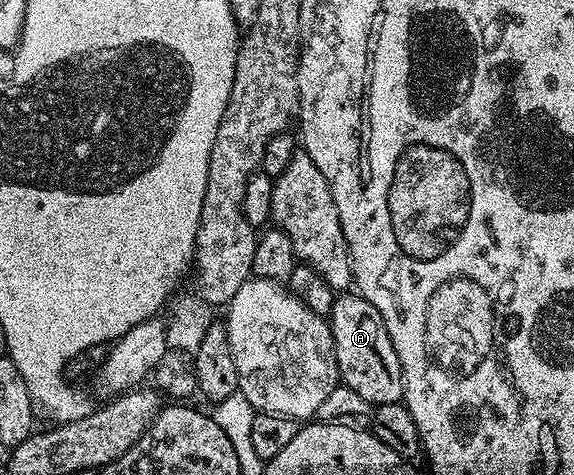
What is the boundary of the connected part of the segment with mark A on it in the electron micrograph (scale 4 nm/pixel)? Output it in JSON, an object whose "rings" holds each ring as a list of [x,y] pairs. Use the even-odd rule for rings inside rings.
{"rings":[[[341,292],[333,299],[327,321],[335,344],[335,360],[340,381],[359,392],[359,396],[363,396],[363,400],[367,400],[374,407],[402,401],[405,393],[403,372],[380,312],[362,298],[360,293]]]}

